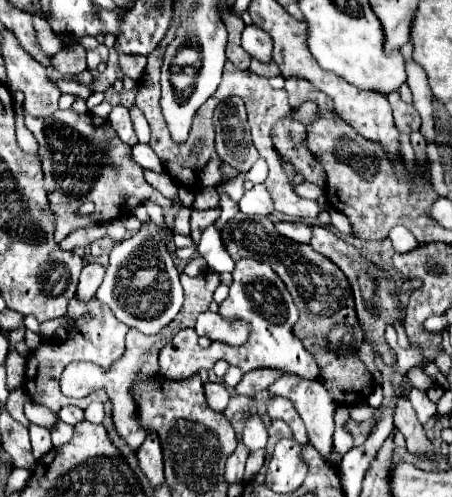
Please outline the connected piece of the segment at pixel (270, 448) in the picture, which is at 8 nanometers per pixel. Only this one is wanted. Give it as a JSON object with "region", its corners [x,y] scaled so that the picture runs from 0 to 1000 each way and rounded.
{"region":[[[606,845],[602,857],[597,857],[597,865],[593,865],[593,873],[597,873],[597,877],[593,877],[593,893],[588,893],[588,930],[593,930],[593,922],[602,918],[611,889],[615,889],[619,881],[642,881],[646,865],[642,865],[624,845]]]}

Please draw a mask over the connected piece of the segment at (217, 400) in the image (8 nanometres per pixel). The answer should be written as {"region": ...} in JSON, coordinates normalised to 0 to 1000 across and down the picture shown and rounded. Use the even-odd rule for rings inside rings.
{"region":[[[456,769],[451,773],[451,793],[456,793],[456,809],[473,829],[496,829],[509,805],[504,781],[491,769]]]}

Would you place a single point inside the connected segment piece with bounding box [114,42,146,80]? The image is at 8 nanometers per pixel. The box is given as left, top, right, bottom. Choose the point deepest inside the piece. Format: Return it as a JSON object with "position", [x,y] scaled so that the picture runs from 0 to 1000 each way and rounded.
{"position":[292,131]}

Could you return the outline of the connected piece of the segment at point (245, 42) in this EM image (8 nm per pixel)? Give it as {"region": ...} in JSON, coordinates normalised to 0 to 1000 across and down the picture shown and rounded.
{"region":[[[544,52],[535,64],[535,97],[566,121],[575,125],[602,125],[602,76],[566,56],[566,52]]]}

